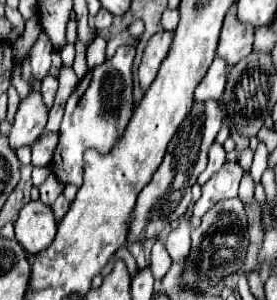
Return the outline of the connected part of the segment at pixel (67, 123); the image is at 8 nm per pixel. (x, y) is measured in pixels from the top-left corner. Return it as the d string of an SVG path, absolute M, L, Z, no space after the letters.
M119 46L115 56L105 60L101 66L89 70L77 84L73 96L65 104L65 114L59 130L59 144L51 160L51 172L61 184L81 186L83 176L83 152L89 148L107 154L117 142L135 110L133 104L133 78L131 66L135 58L135 46Z

